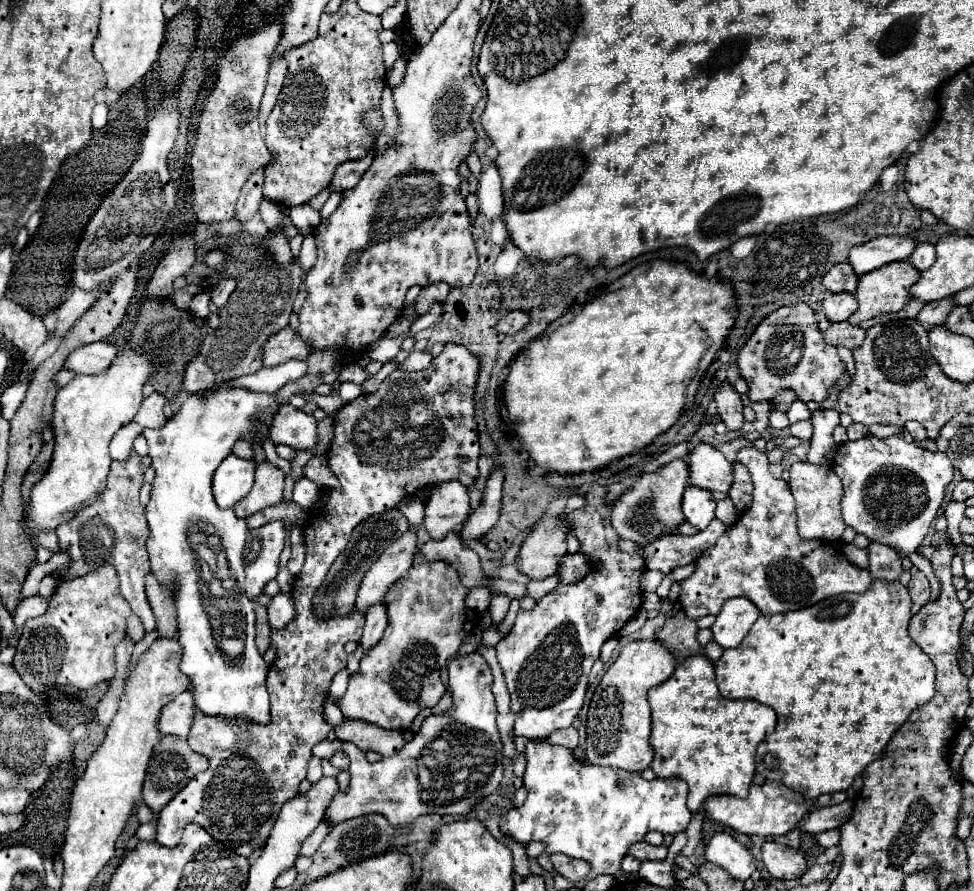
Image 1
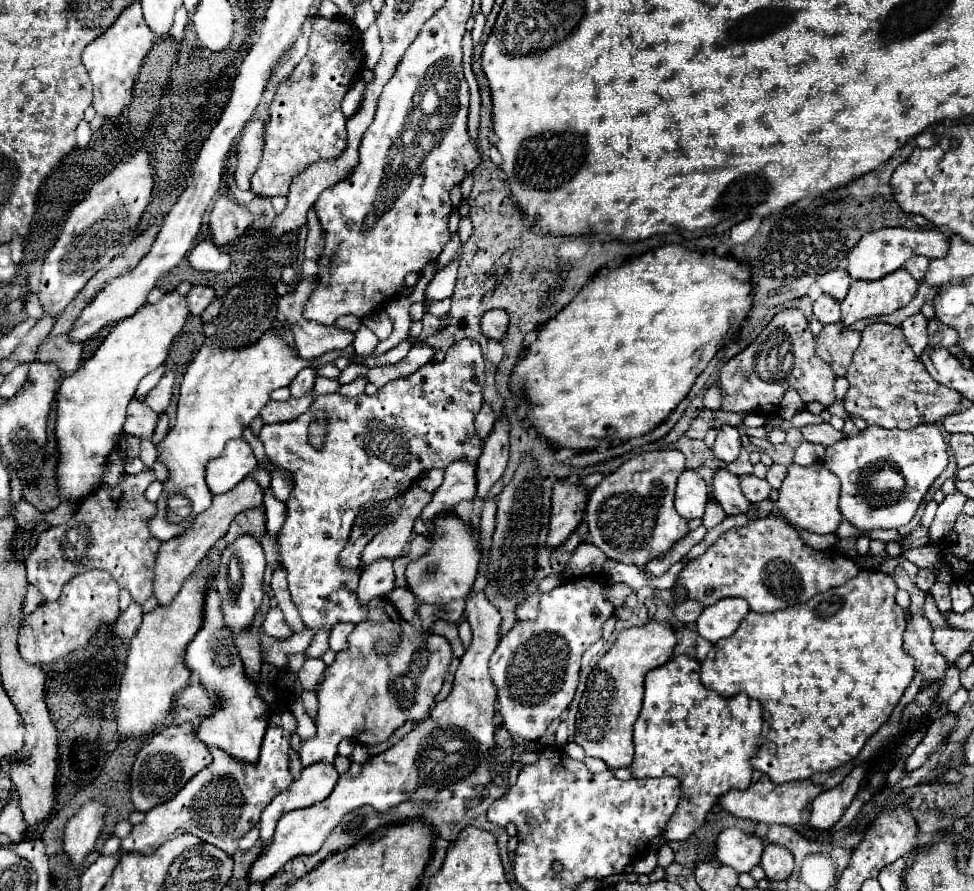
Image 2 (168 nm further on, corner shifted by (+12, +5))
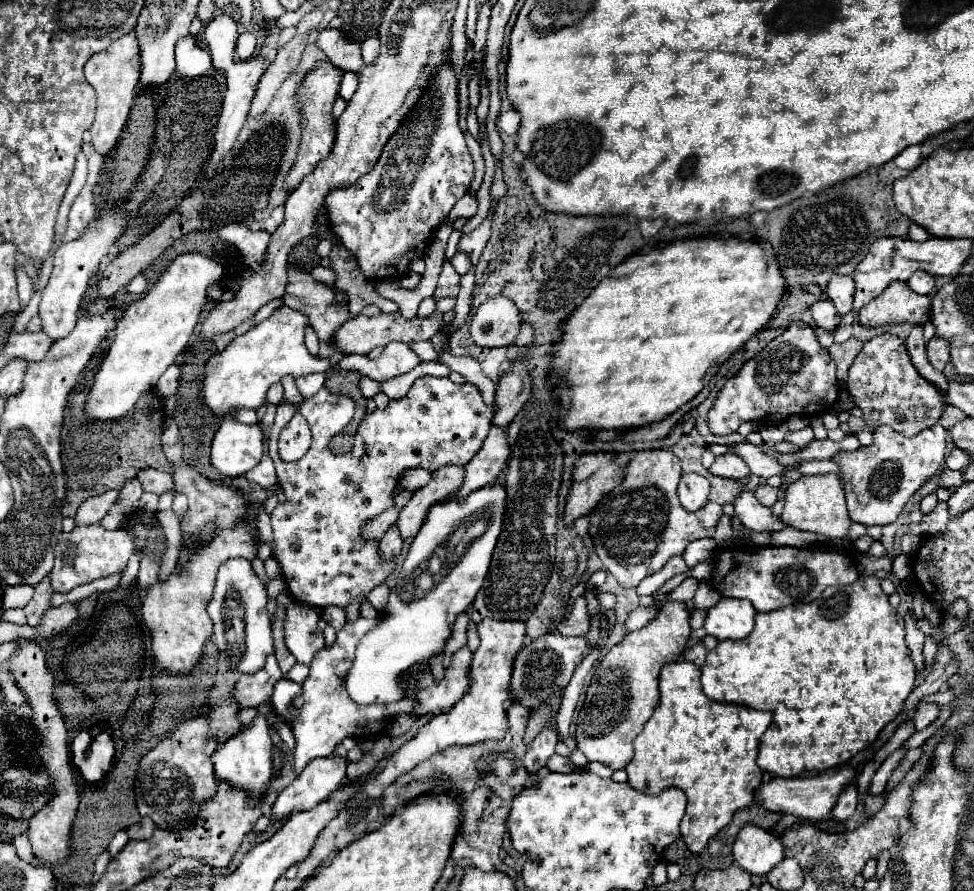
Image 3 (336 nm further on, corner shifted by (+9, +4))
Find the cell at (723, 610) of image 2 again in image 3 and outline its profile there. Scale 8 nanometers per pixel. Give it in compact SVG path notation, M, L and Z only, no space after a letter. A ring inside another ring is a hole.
M724 596L708 610L704 630L718 640L740 640L752 632L754 616L756 610L748 600Z

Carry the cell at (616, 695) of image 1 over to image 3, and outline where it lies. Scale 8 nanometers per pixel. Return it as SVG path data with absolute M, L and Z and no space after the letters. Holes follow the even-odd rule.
M666 602L654 620L650 620L644 628L626 634L616 646L612 646L606 652L602 662L596 666L596 672L588 686L586 700L578 714L578 724L576 724L576 742L578 742L578 748L584 752L584 756L588 758L588 762L602 762L612 770L620 770L630 762L632 740L642 732L642 726L654 714L654 708L658 706L658 700L660 700L660 688L658 688L660 670L662 666L676 662L690 640L692 628L688 620L690 620L688 604Z

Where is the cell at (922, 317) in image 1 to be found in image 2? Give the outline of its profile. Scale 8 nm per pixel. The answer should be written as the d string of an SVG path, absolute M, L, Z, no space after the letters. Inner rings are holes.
M917 313L917 315L907 317L901 327L903 327L907 341L911 343L911 349L919 357L923 353L923 349L927 347L927 319L921 313Z

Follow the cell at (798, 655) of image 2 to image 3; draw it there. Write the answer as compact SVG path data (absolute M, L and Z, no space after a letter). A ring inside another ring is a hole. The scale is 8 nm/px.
M862 576L850 586L830 586L830 588L826 588L822 592L822 596L818 600L810 602L810 604L796 604L796 606L786 606L786 608L774 610L774 612L756 614L756 626L744 640L724 640L714 650L708 652L706 662L702 666L702 688L704 688L704 694L710 700L716 700L716 702L722 702L722 704L750 706L754 710L770 710L774 714L772 726L760 738L760 746L758 746L758 766L764 772L770 772L770 774L776 774L776 776L782 776L782 778L792 778L792 776L798 776L806 770L822 772L822 770L828 770L832 766L850 762L858 752L866 750L880 736L880 732L884 730L884 726L888 722L892 722L902 712L908 694L916 686L914 684L916 682L916 668L914 668L914 662L910 658L904 636L906 636L904 618L896 612L896 608L890 606L888 596L880 588L880 580L876 576Z

